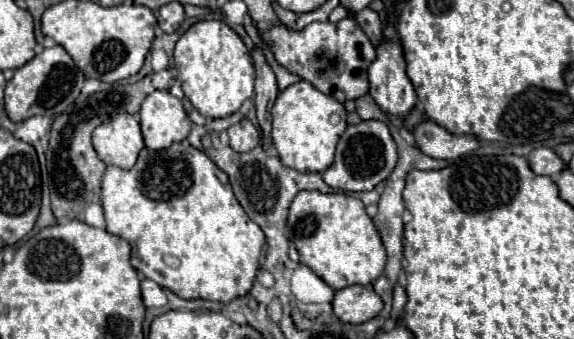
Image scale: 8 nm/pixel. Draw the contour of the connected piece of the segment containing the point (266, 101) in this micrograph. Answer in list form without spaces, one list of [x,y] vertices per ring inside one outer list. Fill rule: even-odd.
[[[255,49],[251,51],[251,57],[255,61],[257,79],[255,79],[255,107],[257,107],[257,121],[261,125],[263,137],[271,135],[271,107],[279,95],[275,73],[267,67],[265,55]]]

